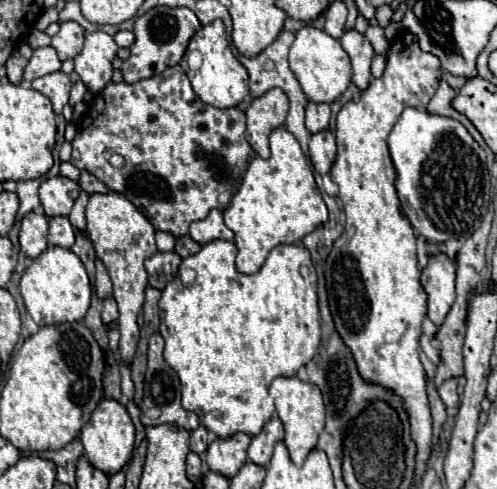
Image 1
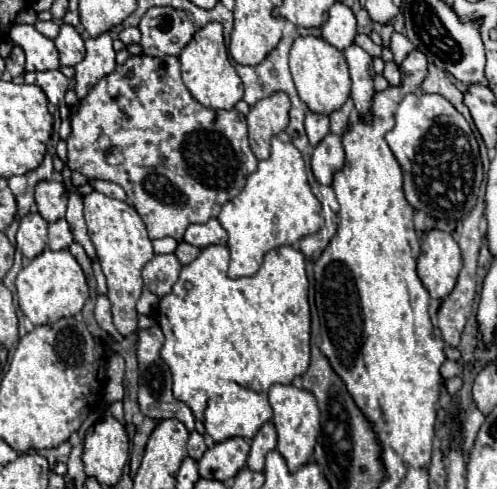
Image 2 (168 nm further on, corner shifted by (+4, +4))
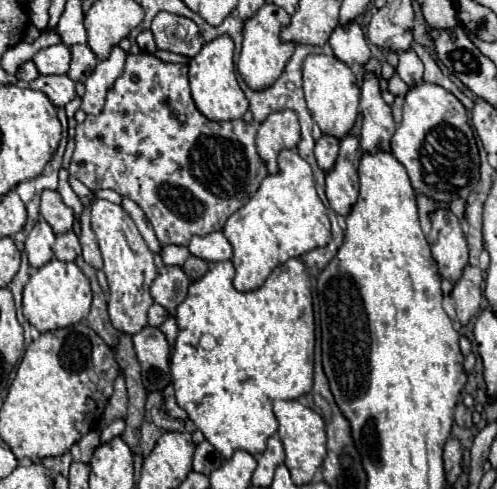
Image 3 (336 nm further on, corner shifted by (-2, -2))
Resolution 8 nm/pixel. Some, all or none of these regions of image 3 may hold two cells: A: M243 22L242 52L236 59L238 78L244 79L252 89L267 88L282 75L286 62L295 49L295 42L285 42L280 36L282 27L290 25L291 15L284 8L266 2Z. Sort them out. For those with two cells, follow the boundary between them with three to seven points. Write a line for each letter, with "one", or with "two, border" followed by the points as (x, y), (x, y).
A: one

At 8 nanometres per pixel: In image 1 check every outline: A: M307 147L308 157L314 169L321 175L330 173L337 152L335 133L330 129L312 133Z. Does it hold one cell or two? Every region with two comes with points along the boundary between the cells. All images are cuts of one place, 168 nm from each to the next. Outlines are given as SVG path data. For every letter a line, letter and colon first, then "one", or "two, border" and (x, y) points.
A: one

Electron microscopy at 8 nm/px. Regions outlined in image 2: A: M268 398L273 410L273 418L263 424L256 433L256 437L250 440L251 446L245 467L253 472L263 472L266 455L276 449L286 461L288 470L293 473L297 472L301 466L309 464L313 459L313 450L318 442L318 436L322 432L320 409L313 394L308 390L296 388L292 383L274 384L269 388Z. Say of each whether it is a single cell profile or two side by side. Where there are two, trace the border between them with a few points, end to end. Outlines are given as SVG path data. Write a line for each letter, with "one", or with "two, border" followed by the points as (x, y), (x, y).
A: two, border (271, 420), (276, 432), (276, 448)

